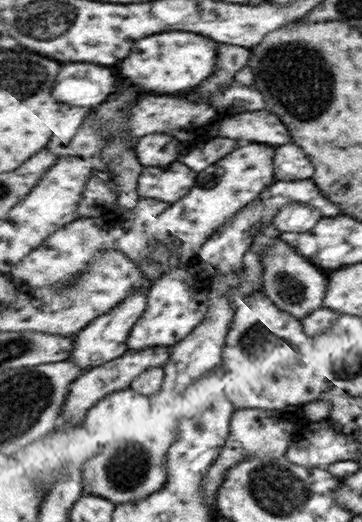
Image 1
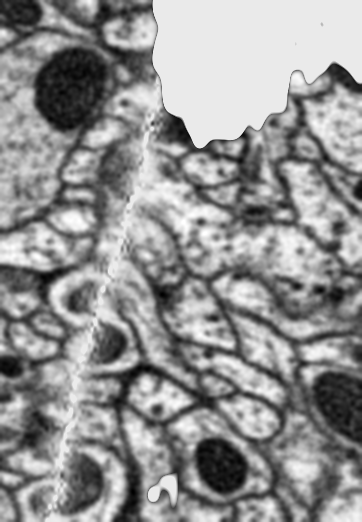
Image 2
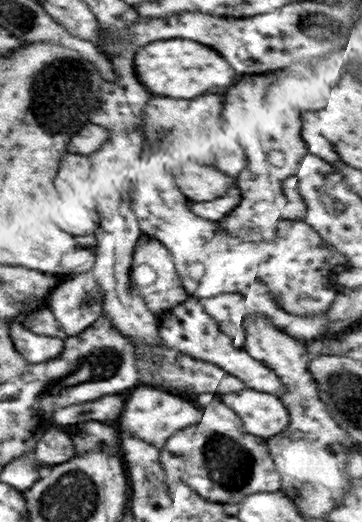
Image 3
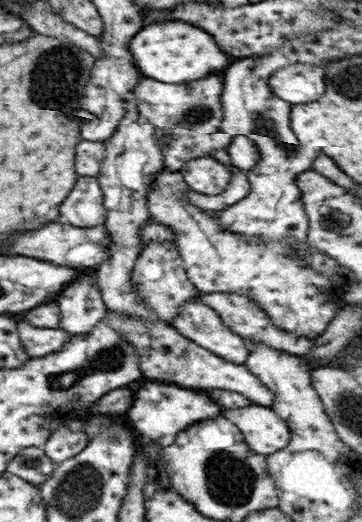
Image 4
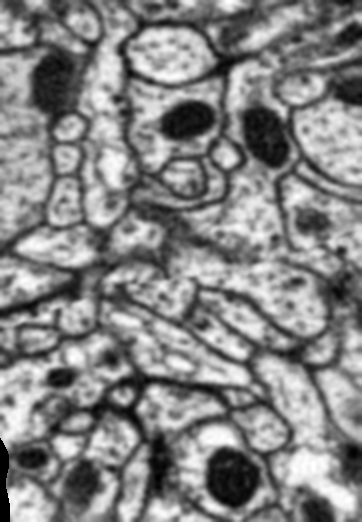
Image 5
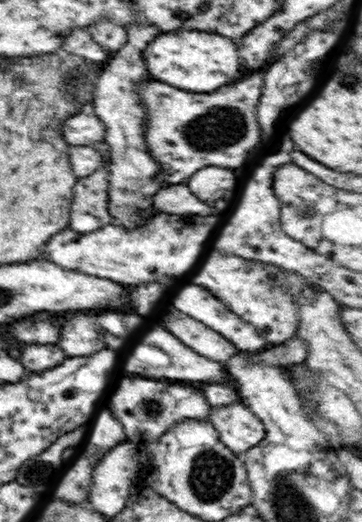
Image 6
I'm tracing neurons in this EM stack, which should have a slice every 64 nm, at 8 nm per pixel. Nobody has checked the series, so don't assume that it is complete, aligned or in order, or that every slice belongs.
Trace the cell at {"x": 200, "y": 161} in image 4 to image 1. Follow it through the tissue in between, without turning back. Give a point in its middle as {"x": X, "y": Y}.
{"x": 167, "y": 184}

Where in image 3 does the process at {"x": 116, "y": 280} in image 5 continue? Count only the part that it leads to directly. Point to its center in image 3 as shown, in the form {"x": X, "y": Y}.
{"x": 154, "y": 274}

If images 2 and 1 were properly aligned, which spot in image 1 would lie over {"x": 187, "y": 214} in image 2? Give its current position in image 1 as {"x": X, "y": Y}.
{"x": 192, "y": 225}

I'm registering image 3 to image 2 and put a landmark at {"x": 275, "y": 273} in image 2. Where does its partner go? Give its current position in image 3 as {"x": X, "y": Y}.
{"x": 281, "y": 268}

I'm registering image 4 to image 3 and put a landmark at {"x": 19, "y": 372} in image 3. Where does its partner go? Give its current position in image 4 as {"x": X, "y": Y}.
{"x": 27, "y": 365}

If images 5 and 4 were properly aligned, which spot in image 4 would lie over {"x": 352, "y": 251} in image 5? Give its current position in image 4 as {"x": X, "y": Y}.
{"x": 351, "y": 255}

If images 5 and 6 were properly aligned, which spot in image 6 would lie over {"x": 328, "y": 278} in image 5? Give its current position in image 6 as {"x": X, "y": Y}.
{"x": 305, "y": 274}

